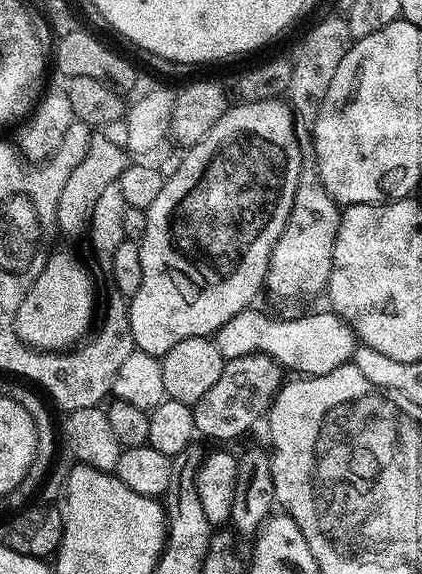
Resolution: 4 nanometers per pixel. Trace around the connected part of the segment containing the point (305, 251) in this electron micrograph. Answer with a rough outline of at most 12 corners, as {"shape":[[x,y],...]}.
{"shape":[[321,19],[291,52],[287,102],[301,150],[291,217],[265,287],[317,295],[342,208],[317,172],[313,126],[355,40]]}

